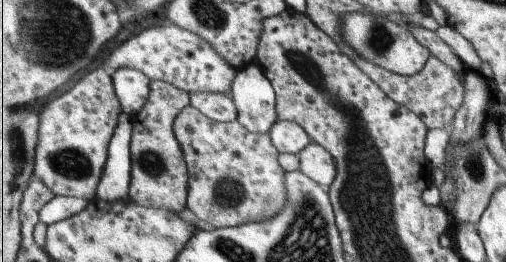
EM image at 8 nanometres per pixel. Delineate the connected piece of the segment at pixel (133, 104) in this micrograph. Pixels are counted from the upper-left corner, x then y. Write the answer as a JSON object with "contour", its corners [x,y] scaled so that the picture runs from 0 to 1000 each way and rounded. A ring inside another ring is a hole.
{"contour":[[[237,260],[221,275],[225,332],[241,389],[243,431],[265,443],[281,427],[300,359],[298,302],[269,260]]]}

